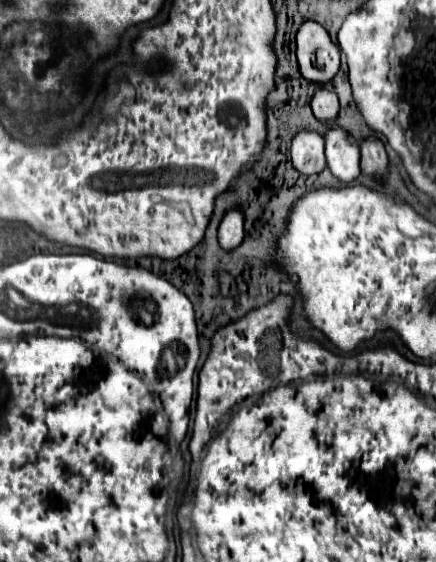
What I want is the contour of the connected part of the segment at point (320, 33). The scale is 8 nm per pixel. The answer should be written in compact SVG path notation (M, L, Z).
M304 21L296 35L300 73L314 83L328 83L340 65L340 51L330 41L328 31L316 21Z

